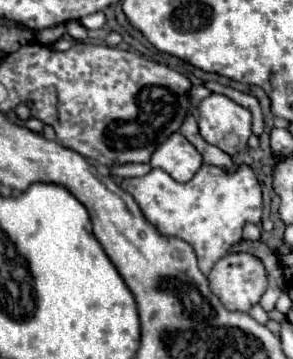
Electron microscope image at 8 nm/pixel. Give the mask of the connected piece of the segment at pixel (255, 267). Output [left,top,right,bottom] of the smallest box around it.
[207,253,267,311]

